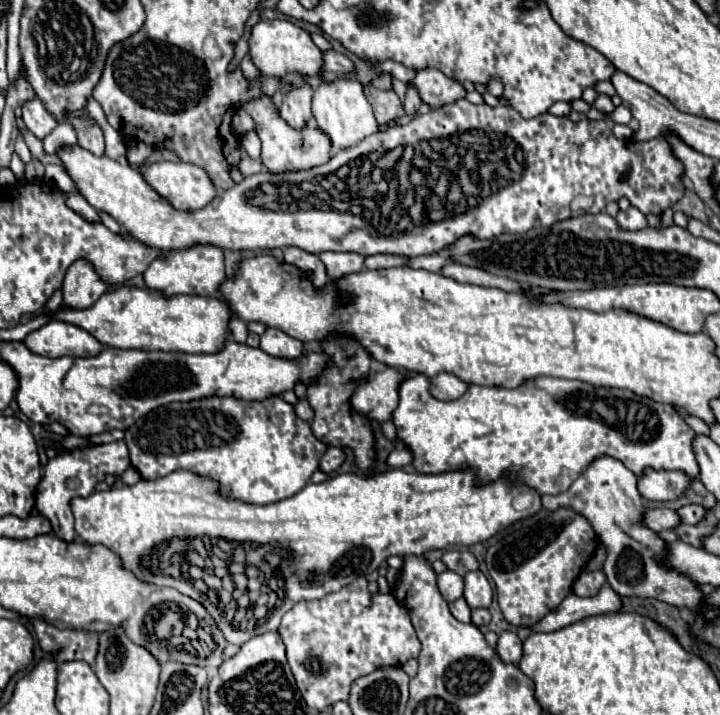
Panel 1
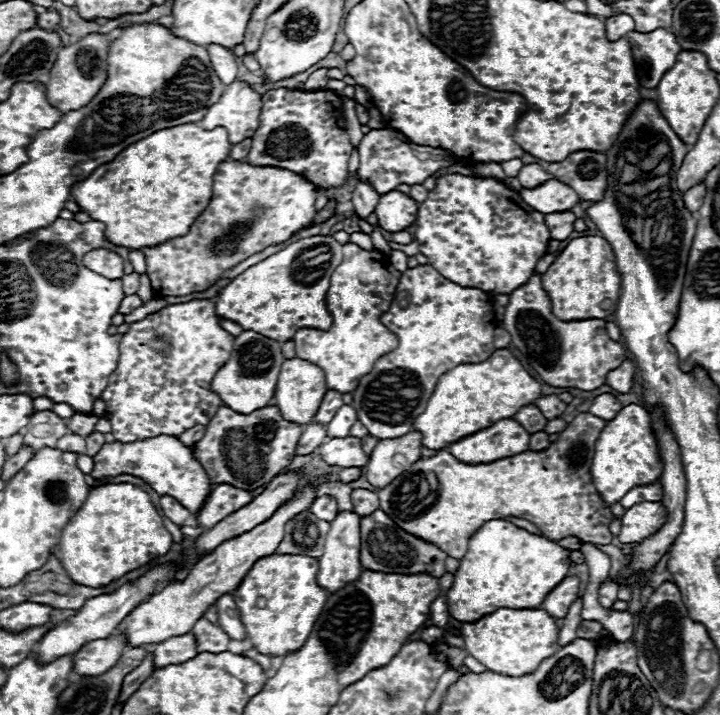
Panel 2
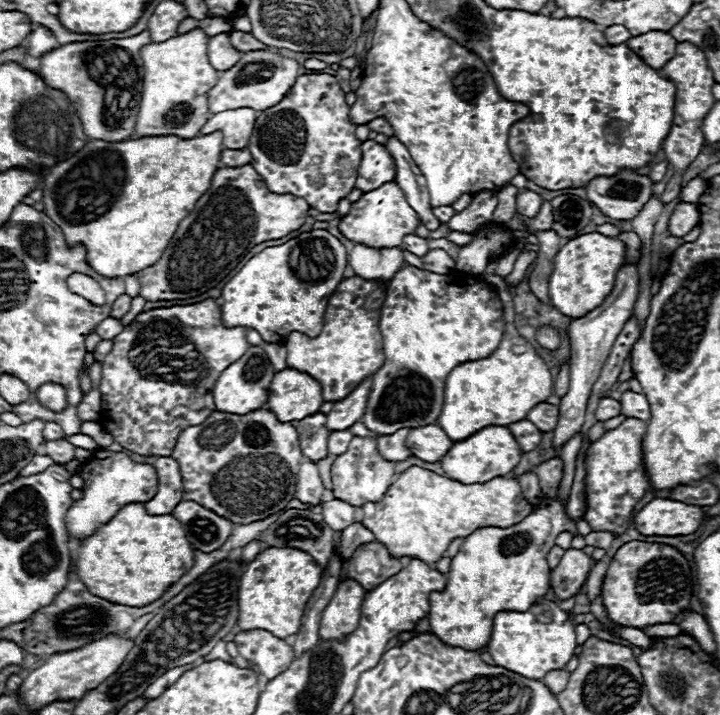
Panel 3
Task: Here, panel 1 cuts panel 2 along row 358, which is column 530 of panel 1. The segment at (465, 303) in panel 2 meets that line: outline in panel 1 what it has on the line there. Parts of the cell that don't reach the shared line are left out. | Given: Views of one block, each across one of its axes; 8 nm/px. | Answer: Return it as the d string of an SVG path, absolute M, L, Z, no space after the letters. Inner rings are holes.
M412 374L400 382L398 396L398 408L392 412L396 426L394 442L410 448L412 466L422 474L442 474L470 466L482 482L494 482L508 470L512 478L536 488L540 494L560 494L570 488L594 458L608 454L636 476L642 476L642 470L650 466L654 470L684 470L692 478L698 478L698 464L692 450L694 430L670 404L660 404L628 390L596 388L582 380L538 376L524 380L520 388L512 390L472 384L458 400L444 402L430 396L430 380L424 374Z

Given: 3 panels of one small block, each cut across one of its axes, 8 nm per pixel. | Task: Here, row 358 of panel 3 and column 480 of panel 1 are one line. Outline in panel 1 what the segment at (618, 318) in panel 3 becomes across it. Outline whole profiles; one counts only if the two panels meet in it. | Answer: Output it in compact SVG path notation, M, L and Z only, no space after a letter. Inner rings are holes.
M468 572L464 576L464 598L470 608L488 608L492 602L492 586L488 578L480 572Z

